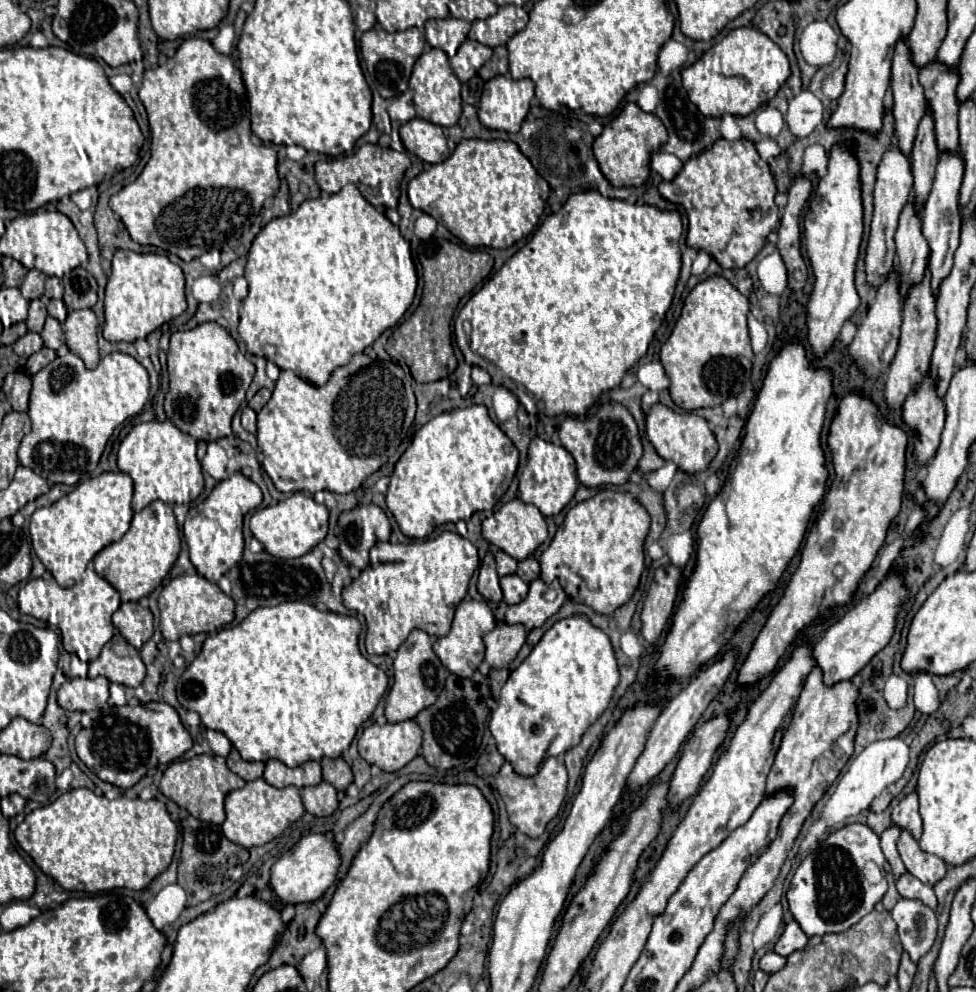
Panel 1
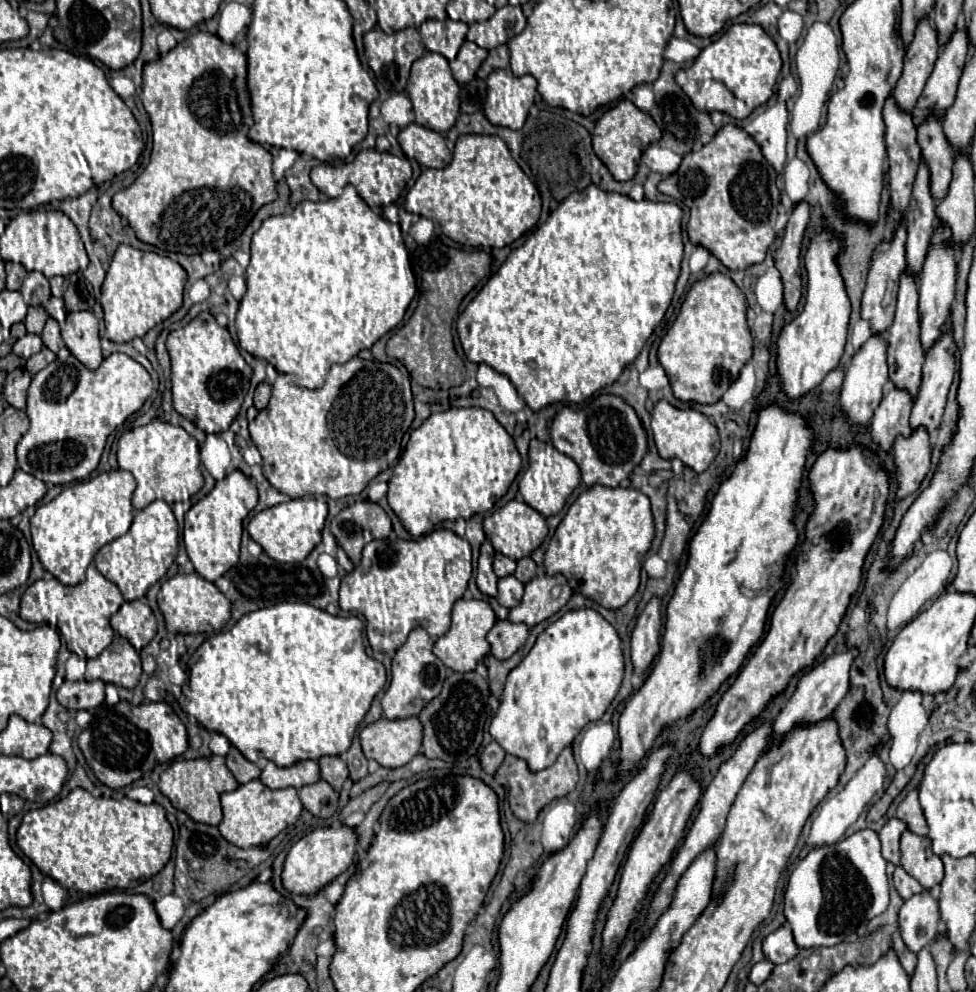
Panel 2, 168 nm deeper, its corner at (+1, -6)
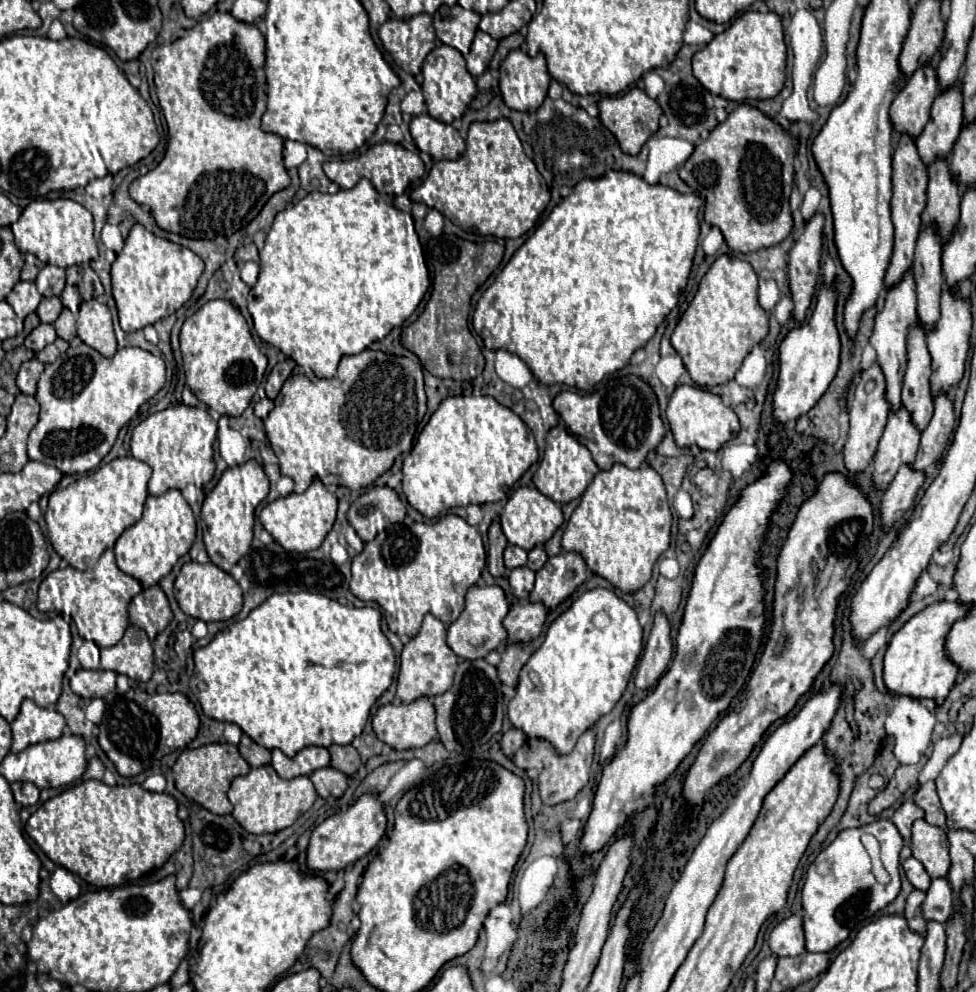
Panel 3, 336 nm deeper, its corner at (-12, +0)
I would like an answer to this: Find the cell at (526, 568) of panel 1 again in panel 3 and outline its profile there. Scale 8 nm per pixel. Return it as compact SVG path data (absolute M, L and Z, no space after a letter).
M535 546L533 550L529 550L529 562L527 562L527 568L531 568L533 572L537 572L545 562L547 562L547 552L543 550L543 546Z

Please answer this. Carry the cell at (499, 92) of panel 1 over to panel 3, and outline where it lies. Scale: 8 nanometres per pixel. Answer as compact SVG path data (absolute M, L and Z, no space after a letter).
M513 50L503 60L499 72L501 96L511 110L535 112L543 104L551 82L543 54L529 58L523 50Z

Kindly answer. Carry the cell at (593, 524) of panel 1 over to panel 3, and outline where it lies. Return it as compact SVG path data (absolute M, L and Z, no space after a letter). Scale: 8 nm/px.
M615 464L611 470L599 470L595 474L593 482L581 496L579 506L575 508L575 512L567 522L561 544L565 552L579 554L593 574L605 578L621 592L631 594L649 582L655 560L669 548L671 520L673 516L667 504L667 494L661 476L651 466L641 466L637 470L631 470L623 464Z

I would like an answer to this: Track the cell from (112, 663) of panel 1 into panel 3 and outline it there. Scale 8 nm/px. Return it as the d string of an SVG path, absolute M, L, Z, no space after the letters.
M129 626L125 636L111 648L101 648L101 668L147 682L153 674L153 648L141 628Z

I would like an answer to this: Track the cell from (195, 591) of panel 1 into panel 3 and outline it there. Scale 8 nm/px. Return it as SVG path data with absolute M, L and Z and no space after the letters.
M187 562L187 564L183 564L179 576L175 578L175 598L179 602L179 608L187 616L203 620L203 622L221 622L221 620L229 620L231 616L235 616L243 604L241 594L243 592L239 588L239 584L231 578L231 574L223 572L221 568L217 568L211 562L207 562L207 564Z

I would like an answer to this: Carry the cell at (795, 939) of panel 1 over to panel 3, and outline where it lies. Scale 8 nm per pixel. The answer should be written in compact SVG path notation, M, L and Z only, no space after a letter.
M791 916L777 924L769 936L769 946L775 956L799 956L805 952L803 922L799 916Z

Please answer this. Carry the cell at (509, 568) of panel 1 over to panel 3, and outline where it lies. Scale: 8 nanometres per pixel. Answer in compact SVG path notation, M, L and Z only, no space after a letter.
M507 546L505 548L505 566L509 570L525 566L525 564L527 564L527 552L523 548L519 548L519 546Z

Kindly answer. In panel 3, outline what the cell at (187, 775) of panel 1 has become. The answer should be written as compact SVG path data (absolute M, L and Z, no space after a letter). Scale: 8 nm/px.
M207 744L195 750L183 750L173 766L175 786L179 792L183 792L187 798L195 800L203 808L215 814L231 814L233 806L227 800L227 790L237 776L245 776L249 772L249 764L241 758L237 746L233 744Z

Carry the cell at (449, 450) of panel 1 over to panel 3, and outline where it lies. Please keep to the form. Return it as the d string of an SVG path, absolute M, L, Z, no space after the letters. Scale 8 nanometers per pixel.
M451 396L441 402L403 460L403 494L425 518L469 504L507 498L509 488L537 460L537 444L525 422L491 396Z

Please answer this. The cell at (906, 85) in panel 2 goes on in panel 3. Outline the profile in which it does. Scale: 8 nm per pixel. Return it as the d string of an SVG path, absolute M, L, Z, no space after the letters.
M931 64L919 66L891 104L889 116L895 130L917 138L929 120L929 110L937 94L939 82L935 68Z

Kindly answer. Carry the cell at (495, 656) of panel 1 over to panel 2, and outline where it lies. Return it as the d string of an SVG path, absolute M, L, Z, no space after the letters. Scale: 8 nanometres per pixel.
M498 620L488 632L488 642L492 646L492 654L498 660L510 658L528 638L526 624L514 624L510 620Z

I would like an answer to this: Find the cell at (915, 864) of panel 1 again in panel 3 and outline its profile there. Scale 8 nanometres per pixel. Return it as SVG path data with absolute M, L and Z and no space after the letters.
M917 820L913 824L911 838L913 858L917 858L931 878L945 878L951 866L947 832L943 828L931 826L925 820Z

